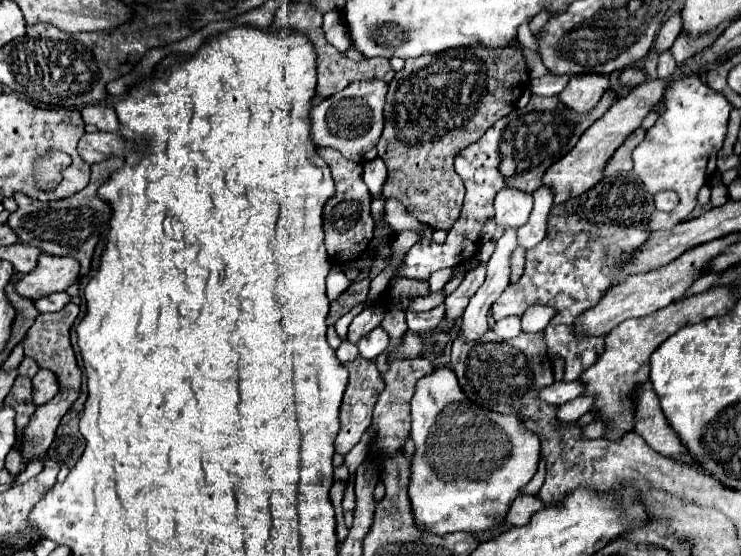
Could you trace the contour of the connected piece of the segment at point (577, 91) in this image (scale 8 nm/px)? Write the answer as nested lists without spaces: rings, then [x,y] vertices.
[[[578,74],[570,78],[566,92],[560,92],[558,98],[570,110],[576,110],[578,114],[586,114],[588,110],[592,110],[592,106],[596,106],[596,102],[600,102],[606,86],[610,86],[606,76]]]

